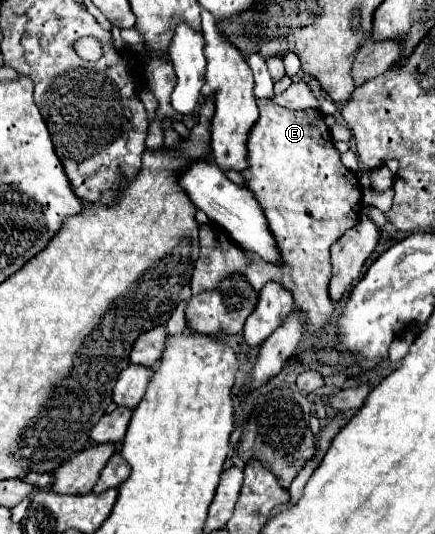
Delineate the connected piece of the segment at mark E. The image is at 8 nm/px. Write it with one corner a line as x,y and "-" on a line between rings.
258,100
260,120
250,132
248,138
248,162
250,166
242,172
248,180
248,188
256,194
258,202
264,208
264,214
270,222
270,230
278,240
278,248
282,254
284,264
274,266
264,262
252,252
244,252
238,248
224,230
202,224
200,226
200,254
192,274
192,294
200,294
204,290
212,290
218,286
220,278
228,274
244,274
246,280
256,288
262,290
266,282
280,282
286,290
294,296
294,308
300,310
306,318
306,326
310,336
320,336
324,326
334,314
334,304
328,296
328,282
330,282
330,246
352,226
356,226
362,210
362,186
354,172
350,172
340,162
340,152
334,148
332,134
324,124
324,116
316,110
288,110
276,106
272,100

